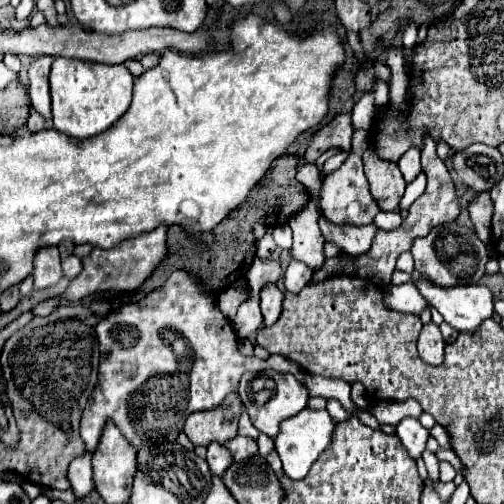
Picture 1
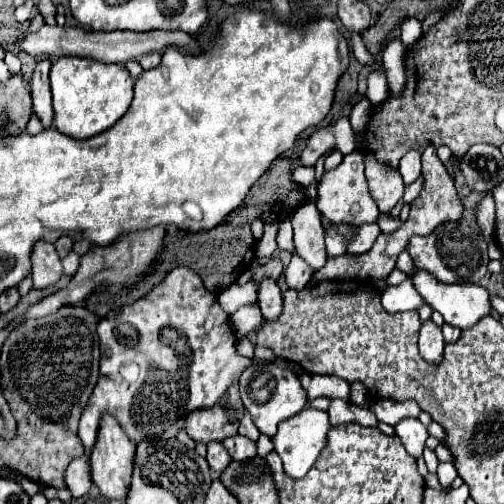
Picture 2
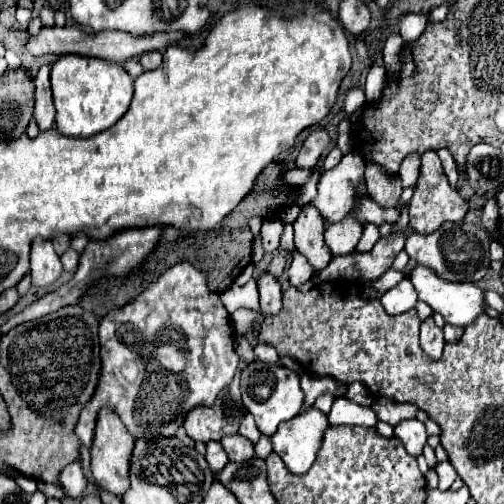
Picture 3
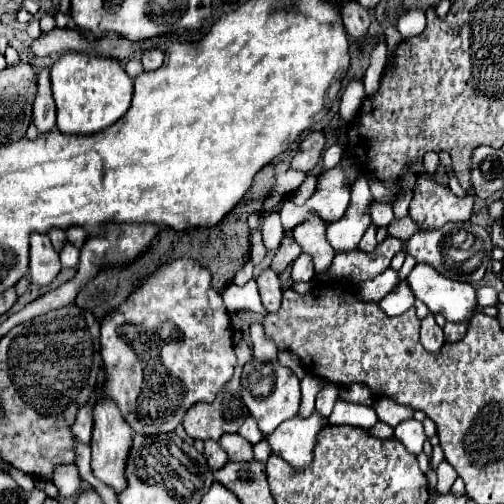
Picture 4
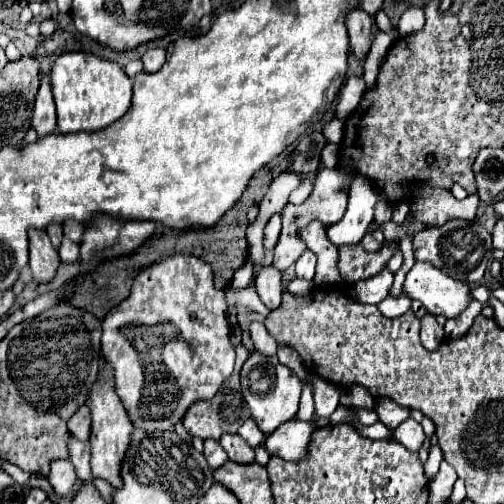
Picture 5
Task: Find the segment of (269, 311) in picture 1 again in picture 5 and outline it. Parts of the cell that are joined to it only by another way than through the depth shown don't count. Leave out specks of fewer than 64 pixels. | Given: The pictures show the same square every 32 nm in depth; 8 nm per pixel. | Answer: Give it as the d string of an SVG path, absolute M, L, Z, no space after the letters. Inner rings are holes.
M266 266L258 272L258 276L254 278L254 286L256 292L260 296L260 300L270 308L278 308L280 300L282 300L282 282L280 282L280 272L274 266Z

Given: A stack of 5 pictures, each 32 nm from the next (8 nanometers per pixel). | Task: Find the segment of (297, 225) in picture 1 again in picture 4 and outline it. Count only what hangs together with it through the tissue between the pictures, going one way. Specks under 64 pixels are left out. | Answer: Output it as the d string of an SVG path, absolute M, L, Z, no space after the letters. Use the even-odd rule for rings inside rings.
M310 216L304 224L296 226L294 238L296 238L298 244L302 244L306 254L314 256L314 266L316 266L318 278L320 276L324 276L324 280L332 278L328 274L328 270L332 266L336 252L326 240L326 224L318 216Z

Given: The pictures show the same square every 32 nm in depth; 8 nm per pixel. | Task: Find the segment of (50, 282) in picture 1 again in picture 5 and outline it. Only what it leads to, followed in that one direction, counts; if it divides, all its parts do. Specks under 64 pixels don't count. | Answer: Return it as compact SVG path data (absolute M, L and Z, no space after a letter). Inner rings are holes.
M30 228L28 236L30 236L30 262L28 264L30 264L32 276L38 282L48 282L58 270L60 256L50 244L46 230Z

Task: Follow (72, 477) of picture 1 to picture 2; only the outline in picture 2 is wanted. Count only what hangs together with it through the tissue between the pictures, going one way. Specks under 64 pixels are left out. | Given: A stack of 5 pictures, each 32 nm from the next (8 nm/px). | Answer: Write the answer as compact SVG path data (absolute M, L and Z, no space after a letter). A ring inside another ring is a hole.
M80 456L76 460L72 460L72 464L68 464L66 472L64 472L64 482L66 488L70 490L72 498L80 498L86 496L92 480L90 480L90 462L86 456Z

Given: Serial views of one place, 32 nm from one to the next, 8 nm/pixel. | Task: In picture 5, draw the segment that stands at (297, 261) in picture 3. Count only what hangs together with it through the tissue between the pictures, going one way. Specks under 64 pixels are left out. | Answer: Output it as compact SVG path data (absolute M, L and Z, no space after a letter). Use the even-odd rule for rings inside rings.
M304 250L304 254L296 262L296 276L304 280L314 278L314 268L316 268L316 256L312 250Z

